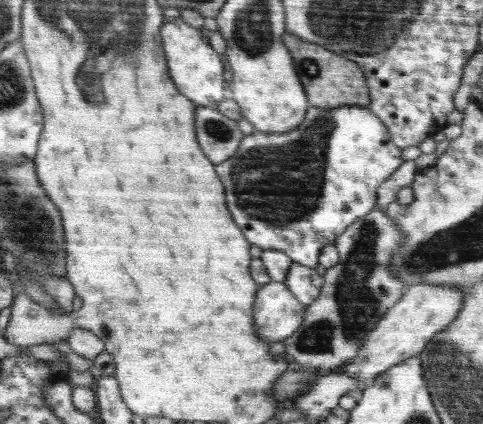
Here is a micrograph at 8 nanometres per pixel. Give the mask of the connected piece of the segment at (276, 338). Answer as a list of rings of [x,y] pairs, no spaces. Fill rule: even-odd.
[[[268,282],[264,288],[260,287],[260,300],[256,300],[256,312],[260,312],[260,334],[256,335],[266,339],[270,344],[288,339],[294,335],[307,318],[307,307],[297,300],[295,293],[284,283]]]

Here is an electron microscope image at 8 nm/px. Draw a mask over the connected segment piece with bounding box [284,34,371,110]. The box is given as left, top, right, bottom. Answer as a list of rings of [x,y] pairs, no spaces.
[[[288,34],[288,52],[292,52],[292,60],[296,60],[296,72],[300,72],[300,80],[304,80],[304,88],[308,88],[308,100],[312,100],[314,108],[332,110],[345,105],[360,105],[360,108],[371,104],[370,89],[363,69],[356,62],[338,56],[336,52],[322,48],[318,44],[300,40],[298,36]]]

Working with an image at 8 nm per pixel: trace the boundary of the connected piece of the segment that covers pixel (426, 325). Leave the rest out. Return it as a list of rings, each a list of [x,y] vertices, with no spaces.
[[[434,284],[409,286],[403,299],[387,312],[375,328],[372,328],[367,340],[364,340],[363,348],[360,348],[359,356],[343,365],[342,369],[346,368],[344,374],[354,378],[363,387],[396,367],[396,364],[419,355],[438,331],[443,331],[460,316],[466,291],[454,286]]]

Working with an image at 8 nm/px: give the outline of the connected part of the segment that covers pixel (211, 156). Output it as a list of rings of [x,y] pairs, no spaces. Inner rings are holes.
[[[196,106],[195,114],[196,136],[200,136],[200,148],[210,162],[213,162],[215,165],[224,163],[232,155],[236,154],[244,136],[242,136],[242,131],[236,128],[236,122],[232,118],[224,116],[222,112],[215,108],[208,107]]]

